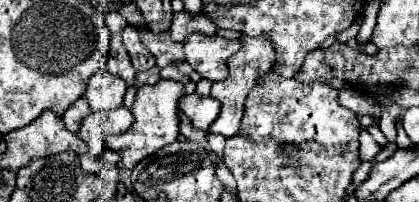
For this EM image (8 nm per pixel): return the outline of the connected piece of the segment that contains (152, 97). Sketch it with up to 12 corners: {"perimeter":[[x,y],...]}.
{"perimeter":[[182,81],[144,85],[132,105],[132,149],[120,165],[132,169],[180,135]]}

